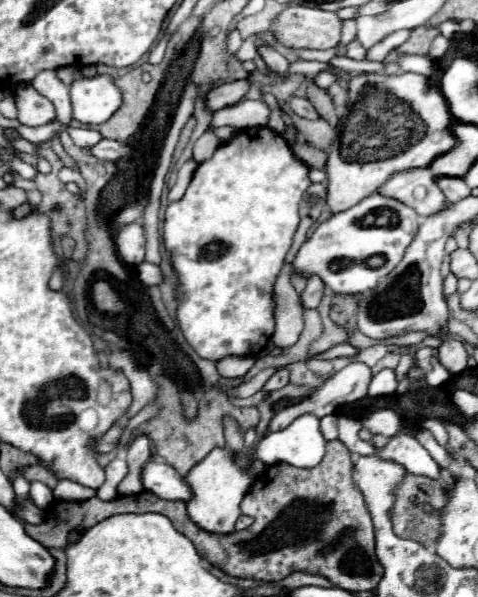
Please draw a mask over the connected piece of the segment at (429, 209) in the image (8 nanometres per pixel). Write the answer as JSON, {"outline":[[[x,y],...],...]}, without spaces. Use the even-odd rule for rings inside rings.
{"outline":[[[429,167],[399,171],[391,175],[379,191],[413,207],[423,217],[435,215],[451,205],[445,199],[443,191],[437,187],[435,177],[431,175]]]}

